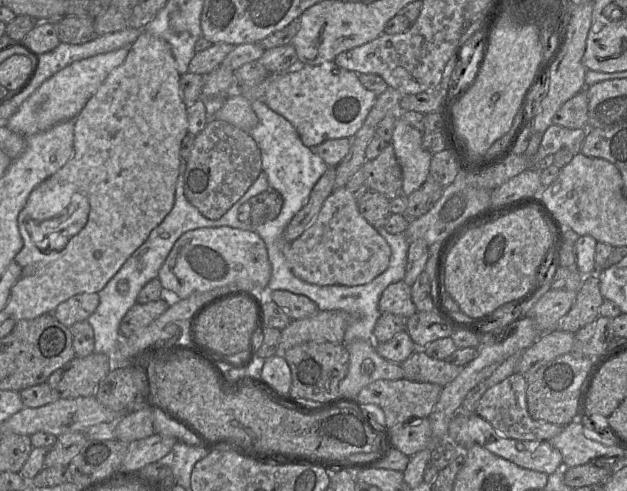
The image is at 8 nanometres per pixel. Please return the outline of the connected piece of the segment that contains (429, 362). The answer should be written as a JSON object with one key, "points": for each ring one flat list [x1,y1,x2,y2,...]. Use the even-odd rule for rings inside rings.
{"points":[[418,348,401,363,401,368,403,378,407,380,444,387,459,375,462,367,446,360,431,358,424,352,424,348]]}

